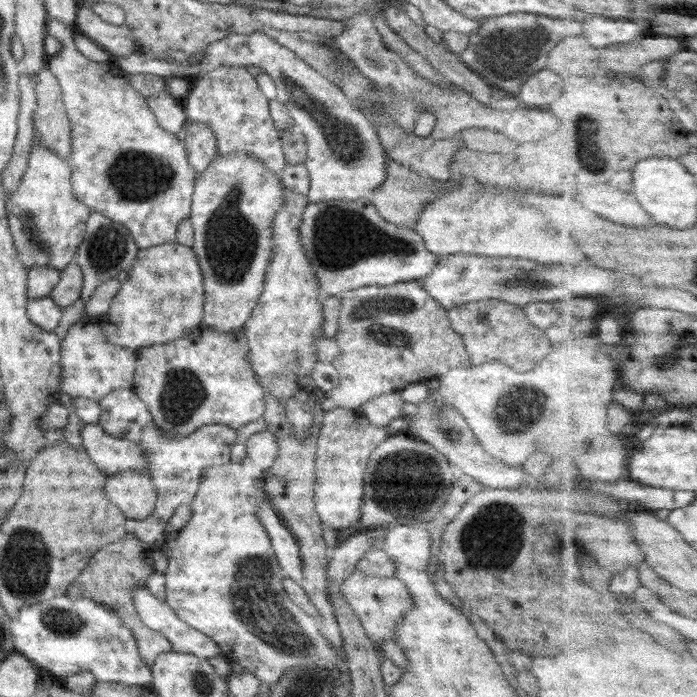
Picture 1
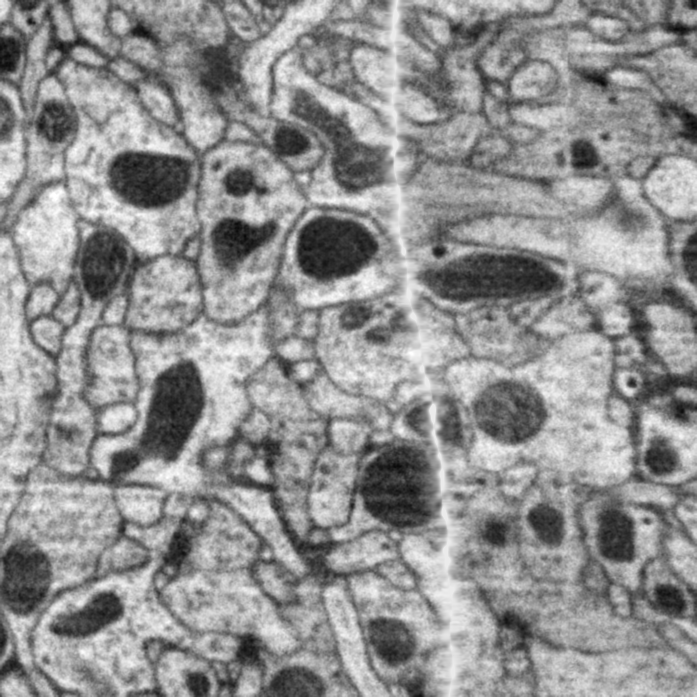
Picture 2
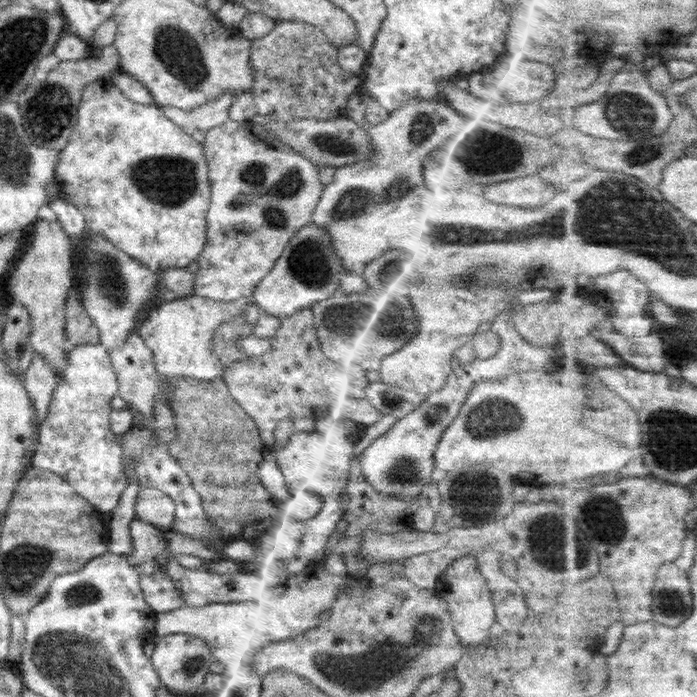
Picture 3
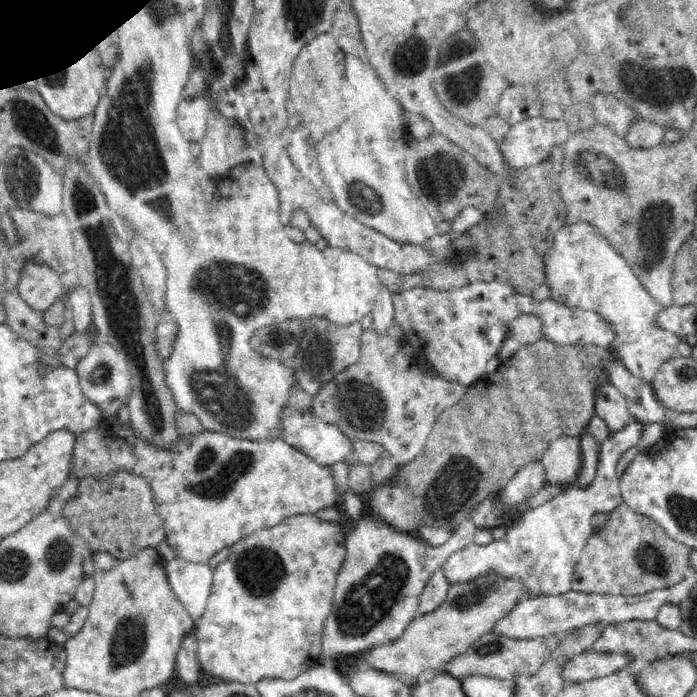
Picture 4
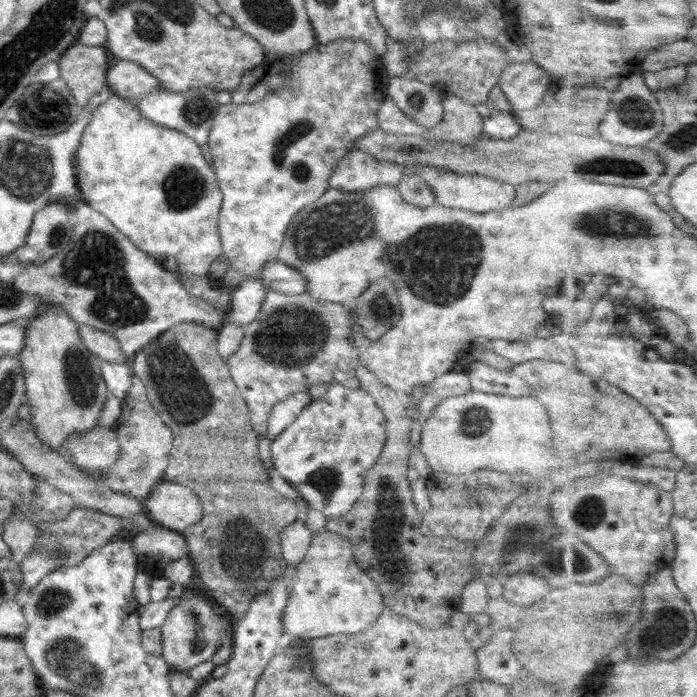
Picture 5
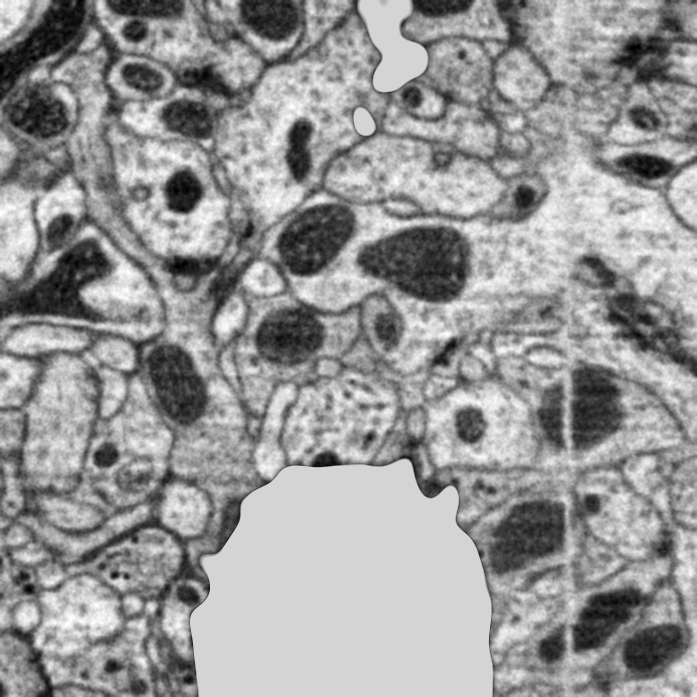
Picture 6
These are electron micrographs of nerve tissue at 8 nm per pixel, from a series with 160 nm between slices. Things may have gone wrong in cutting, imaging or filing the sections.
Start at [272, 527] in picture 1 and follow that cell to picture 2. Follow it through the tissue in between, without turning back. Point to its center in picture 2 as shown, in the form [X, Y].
[192, 396]

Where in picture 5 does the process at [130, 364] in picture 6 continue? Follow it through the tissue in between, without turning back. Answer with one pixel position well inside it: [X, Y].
[102, 344]

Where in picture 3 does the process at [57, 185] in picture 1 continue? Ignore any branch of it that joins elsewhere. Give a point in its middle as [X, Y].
[41, 281]

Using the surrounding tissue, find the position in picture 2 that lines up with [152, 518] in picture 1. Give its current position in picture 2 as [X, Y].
[152, 524]

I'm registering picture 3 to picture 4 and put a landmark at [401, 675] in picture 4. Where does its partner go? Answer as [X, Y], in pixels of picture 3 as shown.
[25, 275]

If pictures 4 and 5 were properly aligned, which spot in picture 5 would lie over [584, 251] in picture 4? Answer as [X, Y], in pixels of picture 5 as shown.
[348, 603]

